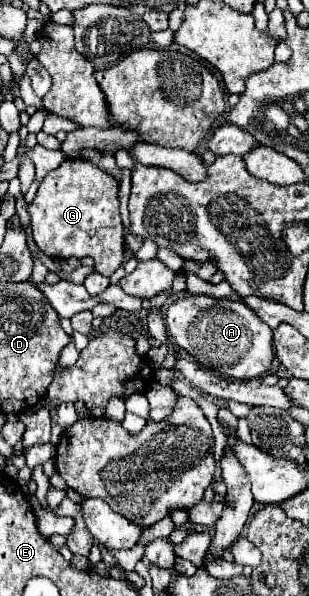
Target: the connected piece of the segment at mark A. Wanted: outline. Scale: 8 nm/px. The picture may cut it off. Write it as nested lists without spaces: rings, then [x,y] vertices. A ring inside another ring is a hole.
[[[182,296],[166,310],[168,334],[192,358],[202,360],[204,368],[216,370],[234,380],[252,380],[270,370],[272,330],[252,316],[242,302],[214,300],[210,296]]]

